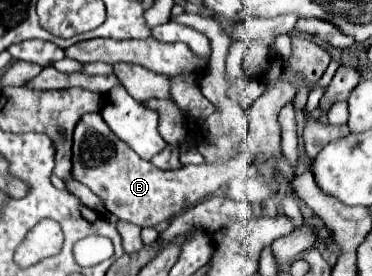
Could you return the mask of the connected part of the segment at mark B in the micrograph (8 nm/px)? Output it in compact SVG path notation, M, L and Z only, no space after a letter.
M84 113L74 129L74 179L88 185L98 197L102 197L112 215L138 227L156 227L190 205L206 199L210 193L236 177L236 167L238 161L224 165L204 161L204 165L182 165L174 171L156 169L150 161L140 159L126 143L122 143L104 123L100 113Z

